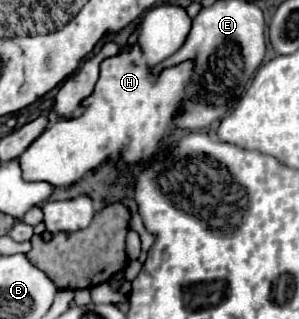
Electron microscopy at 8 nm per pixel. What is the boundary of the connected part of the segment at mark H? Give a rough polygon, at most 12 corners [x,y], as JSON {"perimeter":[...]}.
{"perimeter":[[140,45],[100,63],[82,113],[16,157],[72,187],[164,149],[196,61],[154,73]]}

